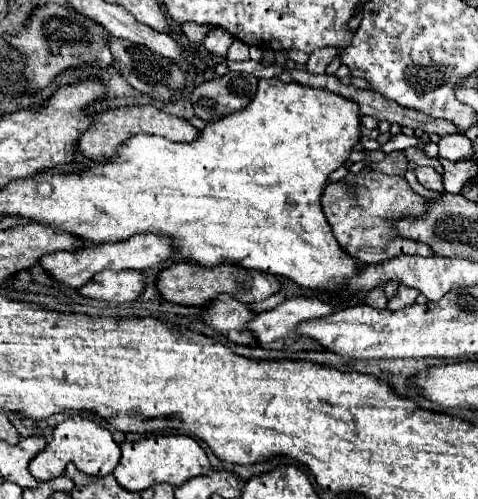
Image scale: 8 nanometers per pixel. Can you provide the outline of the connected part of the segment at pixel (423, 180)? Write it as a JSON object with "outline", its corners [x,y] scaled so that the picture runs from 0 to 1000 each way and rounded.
{"outline":[[[874,333],[870,337],[870,357],[874,365],[895,377],[895,381],[912,381],[912,385],[925,385],[929,373],[921,369],[921,349],[908,341],[908,337],[895,337],[895,333]]]}

